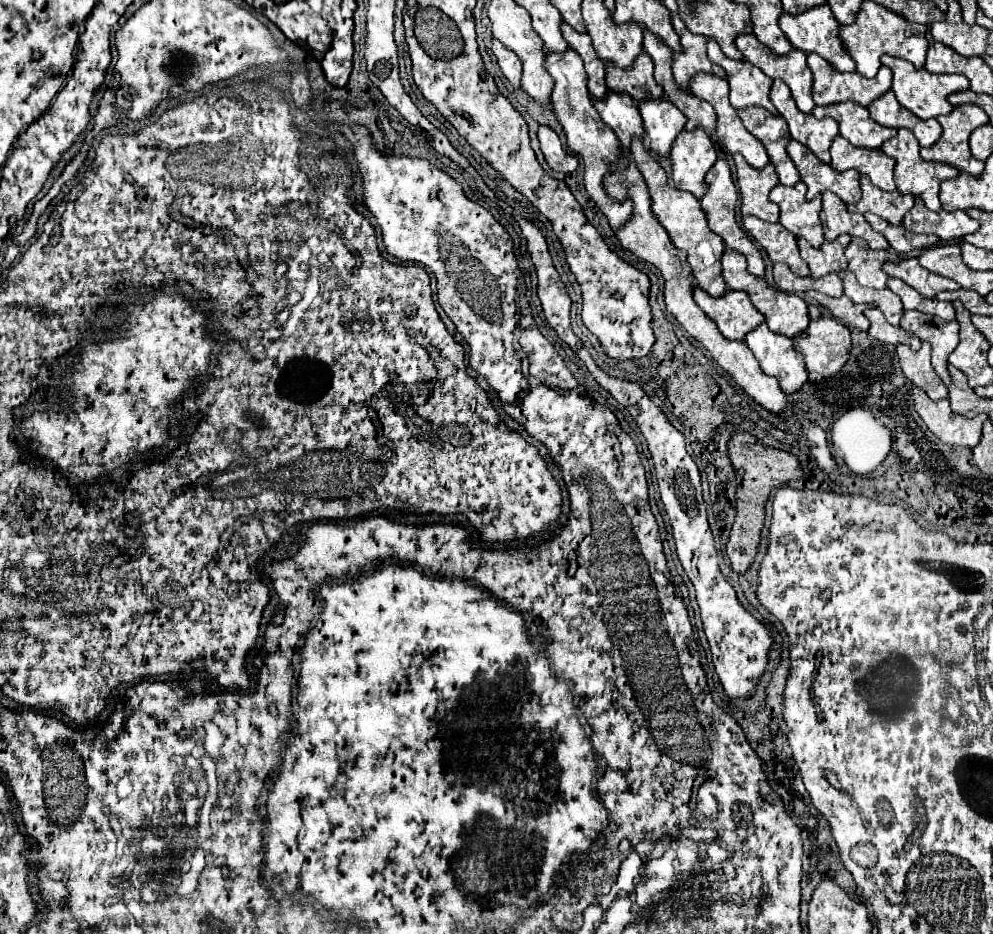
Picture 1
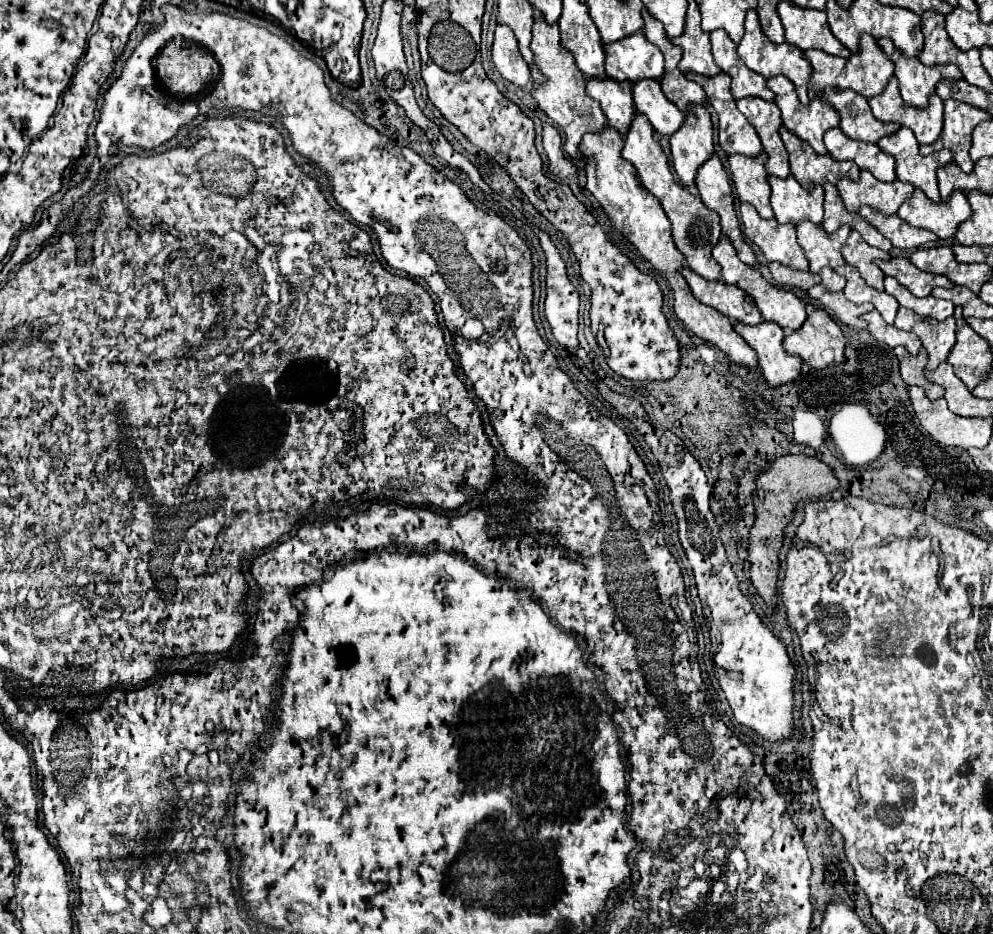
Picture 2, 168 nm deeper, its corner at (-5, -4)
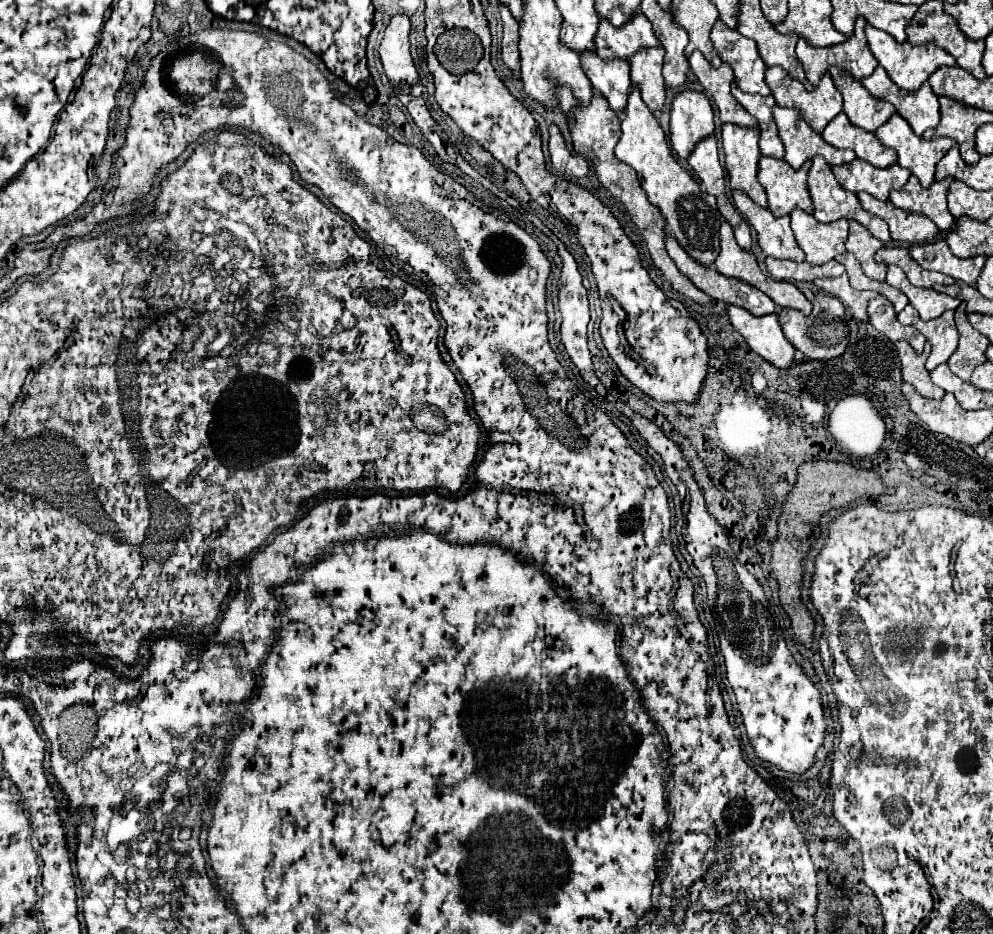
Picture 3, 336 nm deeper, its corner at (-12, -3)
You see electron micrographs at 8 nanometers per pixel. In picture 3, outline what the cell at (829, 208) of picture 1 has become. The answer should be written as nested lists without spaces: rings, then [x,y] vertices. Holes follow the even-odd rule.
[[[816,155],[816,157],[812,159],[812,167],[810,167],[810,171],[808,171],[808,191],[810,191],[812,203],[814,203],[814,213],[812,213],[812,215],[814,215],[816,221],[820,221],[820,223],[832,223],[832,221],[842,219],[842,217],[844,217],[844,219],[854,219],[854,221],[862,223],[862,225],[864,225],[876,239],[880,239],[882,243],[888,243],[888,241],[890,241],[888,225],[886,225],[880,217],[872,215],[872,213],[868,213],[868,211],[864,211],[864,209],[860,207],[858,197],[856,197],[854,193],[850,193],[848,189],[844,189],[844,187],[836,181],[830,165],[828,165],[826,159],[820,157],[820,155]]]

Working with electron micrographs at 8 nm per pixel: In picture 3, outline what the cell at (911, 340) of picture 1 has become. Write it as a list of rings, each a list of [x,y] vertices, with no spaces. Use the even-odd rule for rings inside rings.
[[[882,295],[874,297],[868,305],[868,315],[870,315],[870,323],[878,331],[882,331],[890,341],[900,341],[900,339],[908,341],[916,353],[922,353],[926,339],[916,329],[904,327],[898,323],[894,307],[886,297],[882,297]]]

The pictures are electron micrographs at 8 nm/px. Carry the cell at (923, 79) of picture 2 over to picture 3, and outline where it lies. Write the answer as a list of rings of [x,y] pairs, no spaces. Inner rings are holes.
[[[866,23],[864,27],[864,33],[866,33],[866,41],[868,41],[868,47],[872,51],[872,55],[878,59],[880,65],[884,65],[884,69],[888,71],[890,79],[906,89],[906,91],[916,91],[920,87],[920,83],[928,81],[928,75],[932,75],[932,71],[936,71],[936,67],[942,67],[942,65],[956,65],[956,61],[952,59],[952,55],[948,55],[944,49],[936,47],[934,43],[928,43],[928,45],[910,45],[908,41],[904,43],[898,43],[894,37],[890,37],[888,33],[880,31],[880,29],[874,29],[870,23]]]

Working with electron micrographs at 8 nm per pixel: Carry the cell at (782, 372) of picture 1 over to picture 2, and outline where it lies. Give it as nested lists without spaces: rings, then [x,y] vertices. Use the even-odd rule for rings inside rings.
[[[761,322],[757,326],[735,324],[735,330],[745,338],[745,342],[757,352],[761,372],[771,388],[793,382],[803,366],[803,360],[791,356],[783,348],[783,330],[773,322]]]

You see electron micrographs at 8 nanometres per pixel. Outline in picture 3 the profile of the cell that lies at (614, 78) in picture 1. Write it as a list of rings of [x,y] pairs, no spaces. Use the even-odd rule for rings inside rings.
[[[636,13],[622,27],[614,27],[606,19],[600,19],[594,45],[602,59],[628,59],[638,49],[660,47],[660,41],[656,39],[648,19],[644,19],[642,13]]]

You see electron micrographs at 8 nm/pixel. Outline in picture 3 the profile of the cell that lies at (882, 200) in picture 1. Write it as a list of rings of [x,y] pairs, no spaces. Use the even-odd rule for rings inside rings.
[[[854,159],[848,165],[832,167],[832,171],[834,171],[836,179],[846,189],[850,187],[848,191],[852,191],[852,193],[868,191],[876,199],[888,199],[890,197],[890,189],[904,187],[904,183],[910,177],[908,169],[900,167],[898,163],[880,169],[880,167],[868,165],[868,161],[860,161],[860,159]]]

